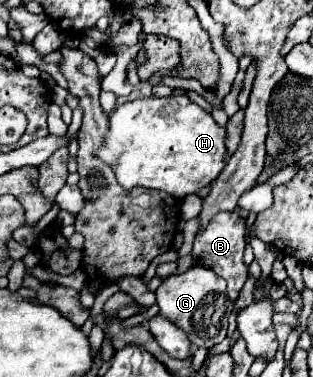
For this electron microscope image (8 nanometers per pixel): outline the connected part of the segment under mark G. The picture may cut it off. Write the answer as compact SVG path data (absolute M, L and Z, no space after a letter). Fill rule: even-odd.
M190 267L186 273L170 275L162 281L156 289L156 305L160 307L160 315L172 321L176 327L184 329L188 339L196 347L212 347L226 337L228 331L228 317L234 309L234 301L228 301L226 281L204 267Z

